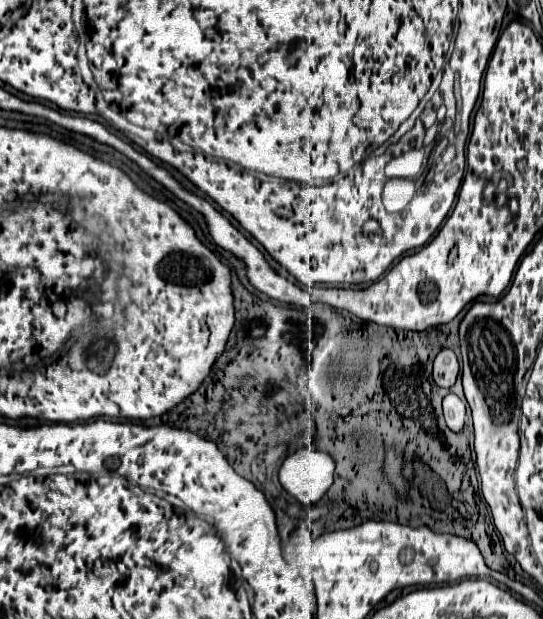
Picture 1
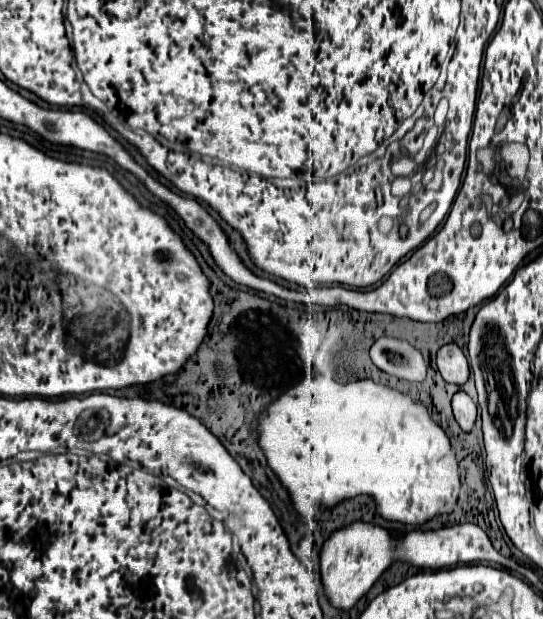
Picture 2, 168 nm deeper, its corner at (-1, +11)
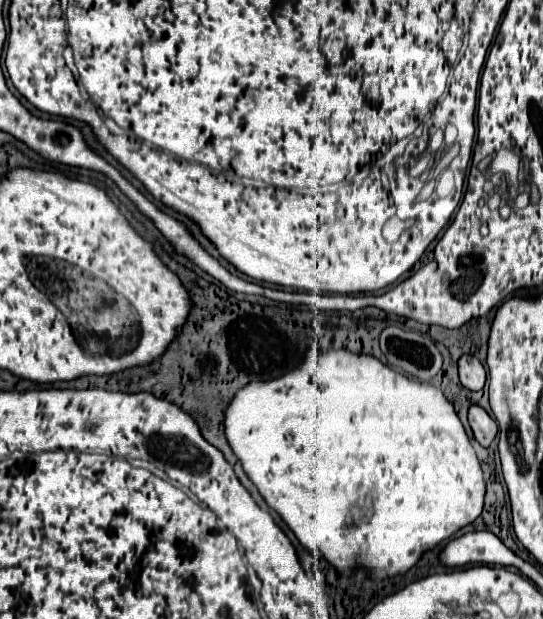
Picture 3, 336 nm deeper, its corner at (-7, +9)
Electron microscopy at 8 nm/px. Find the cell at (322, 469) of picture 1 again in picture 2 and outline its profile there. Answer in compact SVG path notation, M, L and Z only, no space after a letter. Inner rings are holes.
M308 376L304 378L300 384L296 384L294 388L290 388L288 392L284 392L278 400L274 400L268 406L268 414L264 418L260 418L258 422L258 432L260 432L260 446L268 458L268 466L276 472L276 476L282 480L282 484L288 488L296 508L302 512L302 516L306 520L314 518L314 504L322 504L324 508L336 506L340 500L344 498L354 498L358 494L370 494L376 504L378 504L378 512L382 518L386 520L396 520L402 524L424 524L426 520L434 518L436 514L448 514L454 510L454 504L458 500L458 492L460 492L460 478L458 478L458 464L454 458L454 452L450 448L450 442L446 438L446 434L442 432L442 428L428 416L426 408L422 408L422 404L418 404L416 400L410 400L410 396L402 396L400 392L374 384L372 380L362 380L362 382L350 382L350 384L338 384L330 378L324 376Z

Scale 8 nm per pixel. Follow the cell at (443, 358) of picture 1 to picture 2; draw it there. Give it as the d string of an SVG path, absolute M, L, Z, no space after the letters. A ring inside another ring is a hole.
M446 344L438 350L436 366L446 382L464 384L468 380L468 372L470 372L468 360L456 344Z

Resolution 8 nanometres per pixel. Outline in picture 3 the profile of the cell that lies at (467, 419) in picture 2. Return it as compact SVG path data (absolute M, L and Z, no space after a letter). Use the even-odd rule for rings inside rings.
M474 404L470 410L468 410L468 420L470 420L470 426L472 426L472 432L474 432L474 438L484 446L492 446L496 434L498 434L498 426L496 422L488 416L488 412L484 408L480 408L478 404Z

